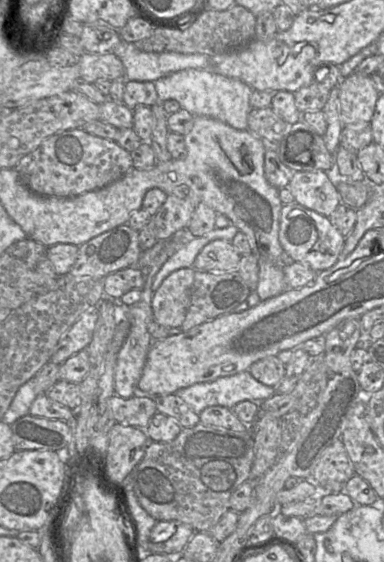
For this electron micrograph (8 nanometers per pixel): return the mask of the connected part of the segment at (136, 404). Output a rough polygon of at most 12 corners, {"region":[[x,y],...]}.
{"region":[[150,397],[108,400],[117,423],[146,429],[158,412]]}

